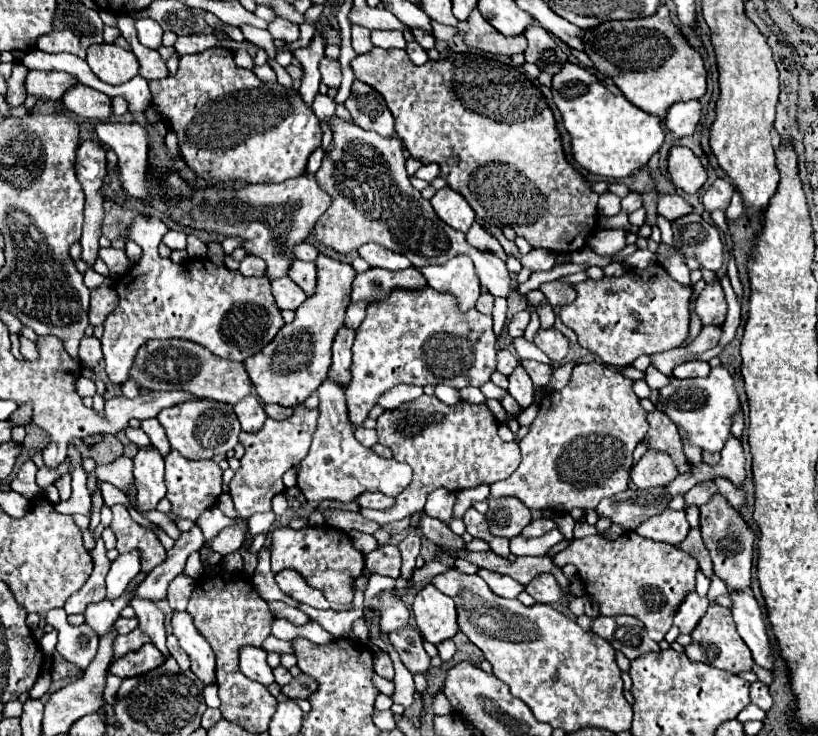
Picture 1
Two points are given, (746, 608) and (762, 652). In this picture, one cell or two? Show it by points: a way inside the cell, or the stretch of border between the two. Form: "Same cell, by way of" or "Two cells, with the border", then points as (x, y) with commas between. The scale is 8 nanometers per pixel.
Same cell, by way of (762, 645)

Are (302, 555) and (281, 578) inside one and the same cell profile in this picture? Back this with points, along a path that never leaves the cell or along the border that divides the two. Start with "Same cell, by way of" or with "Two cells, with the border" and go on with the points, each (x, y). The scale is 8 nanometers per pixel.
Two cells, with the border (275, 574), (286, 569), (295, 569), (302, 575), (310, 587), (322, 591), (327, 602), (331, 604)

